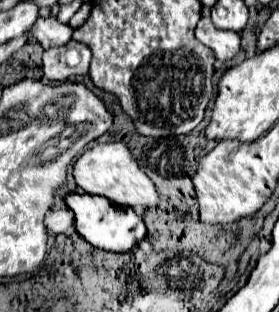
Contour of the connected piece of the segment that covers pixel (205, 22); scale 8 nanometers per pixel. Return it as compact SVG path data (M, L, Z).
M201 17L201 21L197 23L197 29L195 29L195 37L203 45L207 45L215 53L215 59L219 59L219 61L229 61L239 53L239 43L241 43L239 33L213 27L209 17Z

